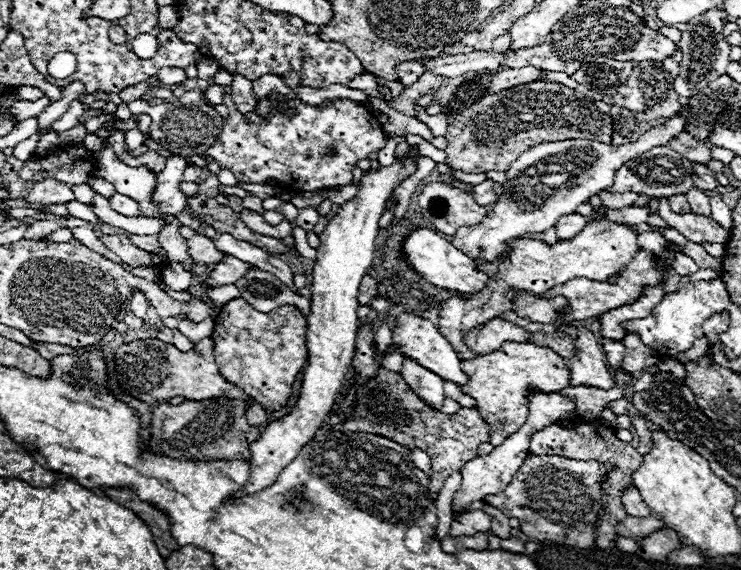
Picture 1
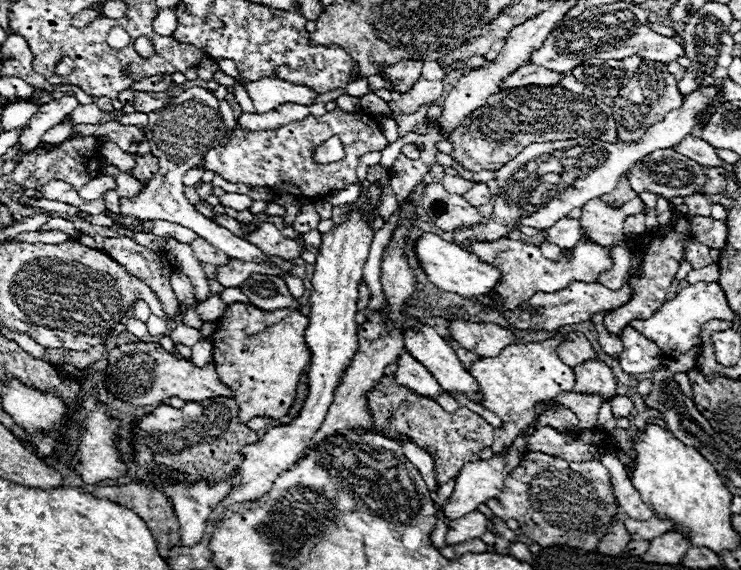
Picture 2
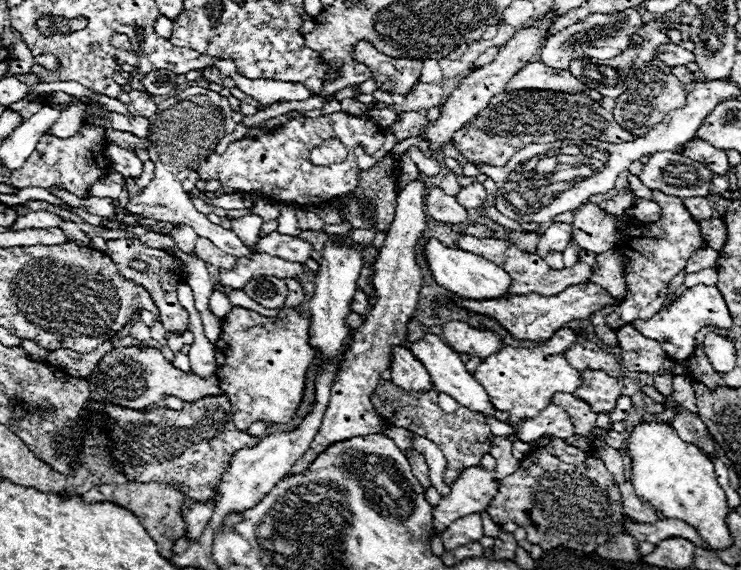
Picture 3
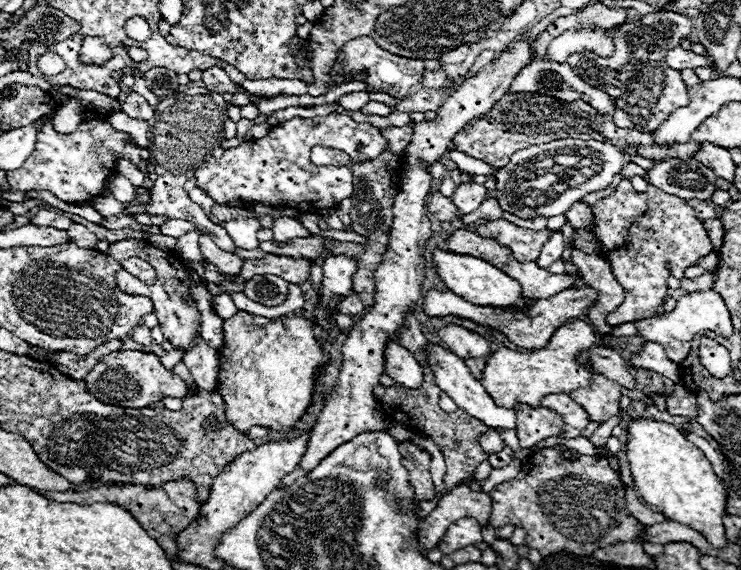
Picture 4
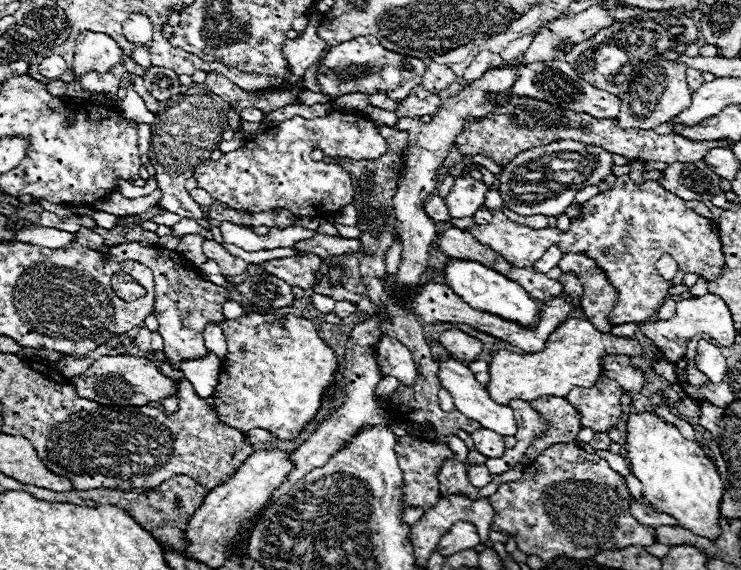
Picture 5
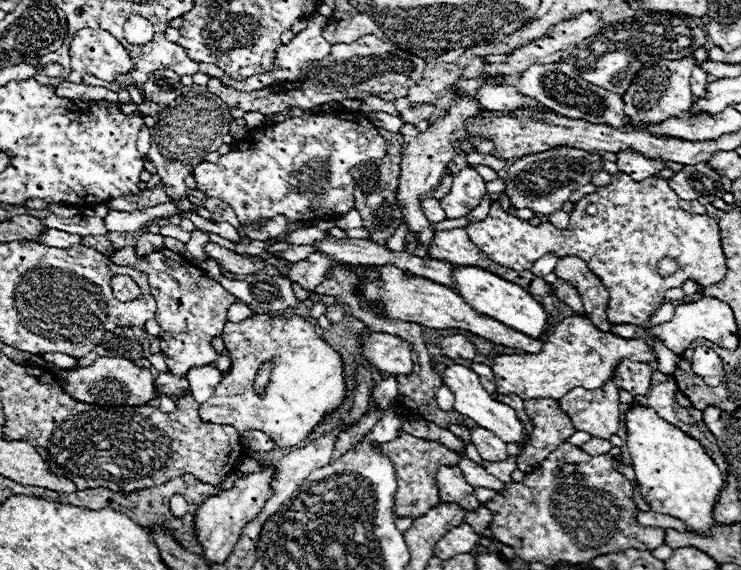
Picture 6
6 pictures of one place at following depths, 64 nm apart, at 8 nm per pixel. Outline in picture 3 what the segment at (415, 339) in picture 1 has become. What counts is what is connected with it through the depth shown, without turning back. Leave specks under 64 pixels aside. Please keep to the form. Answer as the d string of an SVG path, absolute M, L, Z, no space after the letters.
M426 332L424 338L416 340L416 342L410 342L406 344L406 348L412 350L412 354L416 354L416 358L420 358L420 362L424 364L424 368L428 370L428 374L432 376L432 382L436 384L436 390L438 392L444 392L444 394L450 394L458 404L474 410L474 412L484 412L484 414L494 414L496 418L500 418L502 422L508 422L508 414L504 412L496 412L492 408L492 404L488 402L488 394L484 392L484 388L474 380L474 376L464 368L458 352L454 352L440 336L432 334L432 332Z

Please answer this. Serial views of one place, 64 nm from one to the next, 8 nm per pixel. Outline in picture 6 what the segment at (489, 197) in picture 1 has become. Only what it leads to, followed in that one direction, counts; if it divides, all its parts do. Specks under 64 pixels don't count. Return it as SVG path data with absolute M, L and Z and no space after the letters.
M464 168L454 176L452 190L440 200L446 218L462 218L472 212L486 196L486 184L476 170Z

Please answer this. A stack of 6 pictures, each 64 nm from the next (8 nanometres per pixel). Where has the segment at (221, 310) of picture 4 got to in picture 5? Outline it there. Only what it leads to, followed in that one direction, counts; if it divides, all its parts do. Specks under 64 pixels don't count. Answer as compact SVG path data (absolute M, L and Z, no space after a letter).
M226 300L226 302L222 304L222 314L224 314L224 318L228 320L228 318L240 318L240 316L244 316L246 310L244 310L238 302Z

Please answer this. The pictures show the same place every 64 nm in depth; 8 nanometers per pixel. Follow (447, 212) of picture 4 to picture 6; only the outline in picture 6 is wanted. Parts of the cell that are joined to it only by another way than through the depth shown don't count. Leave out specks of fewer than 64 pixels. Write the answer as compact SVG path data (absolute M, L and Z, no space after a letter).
M436 198L422 200L422 212L426 214L426 218L430 222L442 222L442 220L446 220L446 212L442 210L440 200L436 200Z

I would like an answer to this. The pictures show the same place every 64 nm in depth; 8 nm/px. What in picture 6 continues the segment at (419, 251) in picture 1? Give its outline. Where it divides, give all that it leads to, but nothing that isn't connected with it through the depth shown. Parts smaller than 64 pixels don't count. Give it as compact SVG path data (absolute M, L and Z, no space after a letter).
M454 266L452 270L452 280L456 284L456 292L474 308L480 310L480 314L492 316L498 322L504 322L532 338L538 338L544 330L550 328L550 318L546 314L546 310L542 308L542 304L538 304L534 300L532 294L528 294L524 288L520 288L518 284L512 284L504 278L498 278L496 274L478 268L478 266Z

